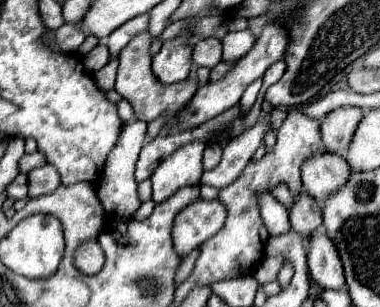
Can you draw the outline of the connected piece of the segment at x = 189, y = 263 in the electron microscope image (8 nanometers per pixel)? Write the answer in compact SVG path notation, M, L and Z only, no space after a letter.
M196 249L190 257L186 257L186 259L180 263L180 267L178 267L178 271L176 271L176 277L174 277L174 285L176 285L176 287L192 273L196 259L198 259L198 249Z

